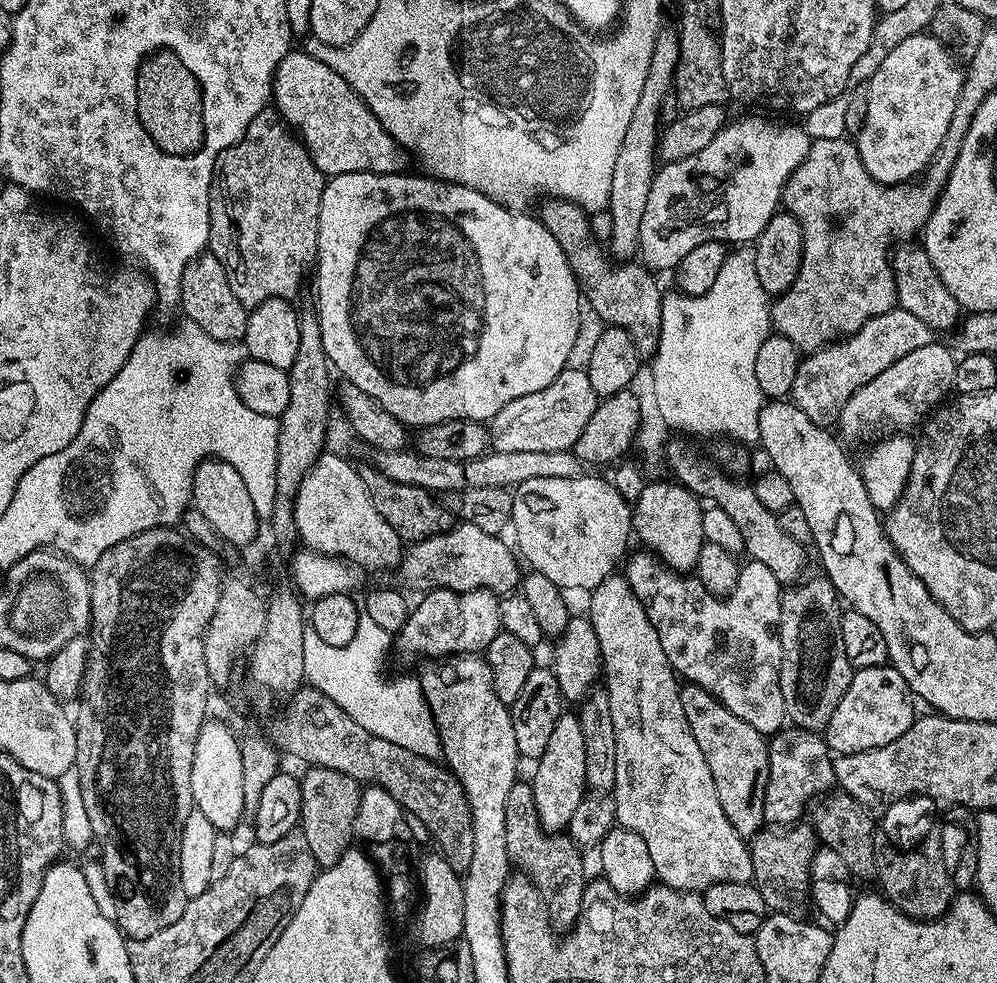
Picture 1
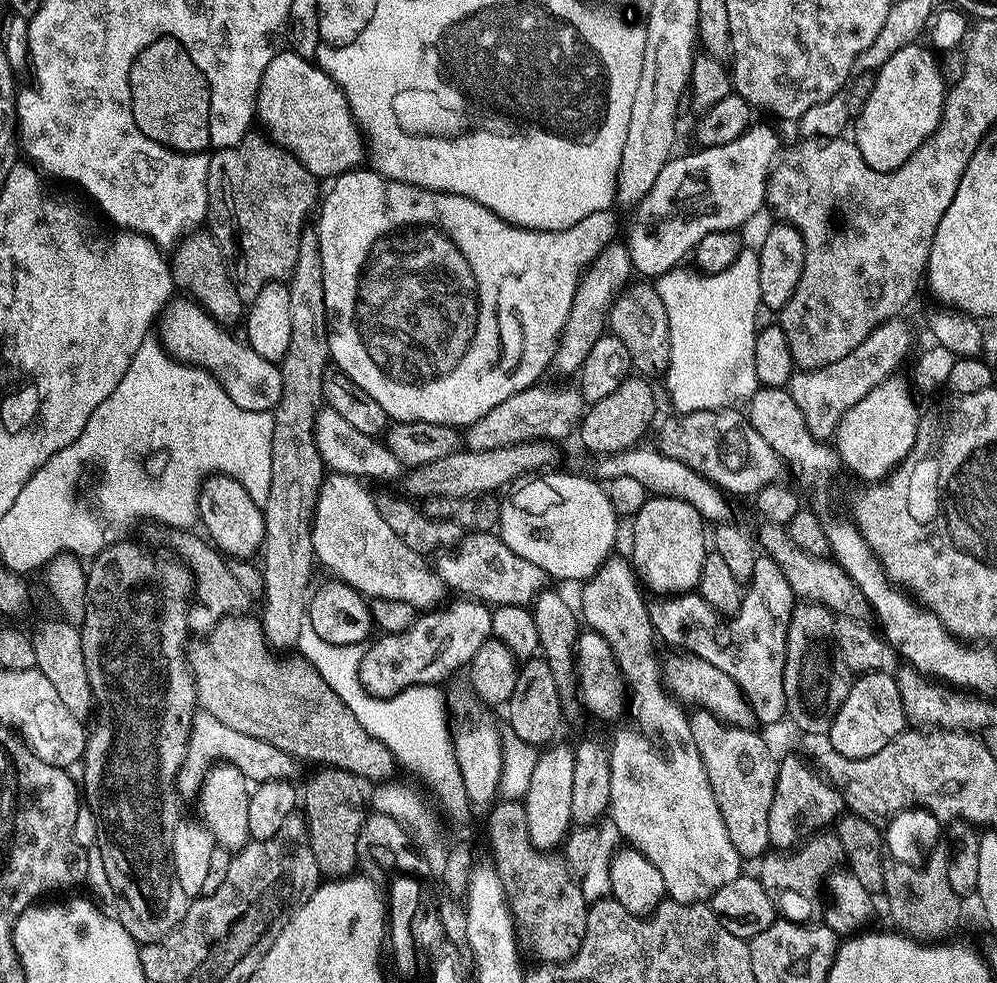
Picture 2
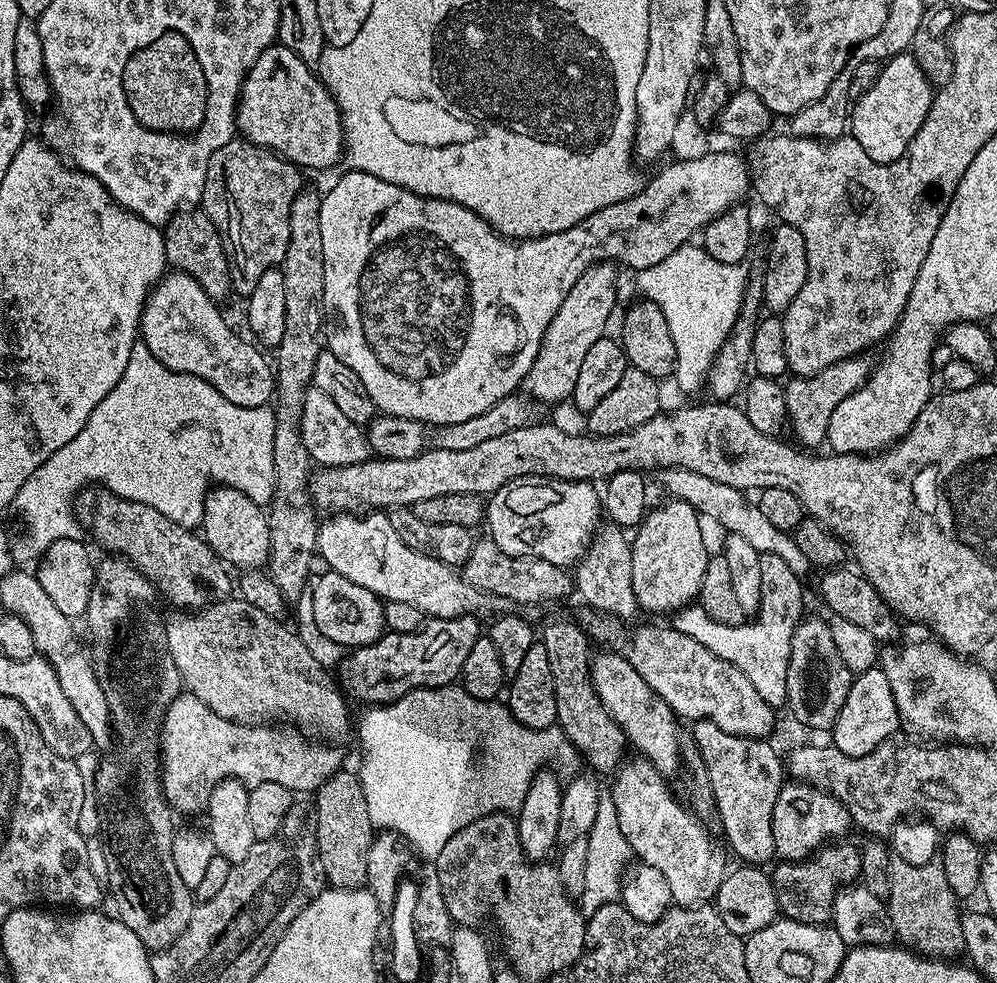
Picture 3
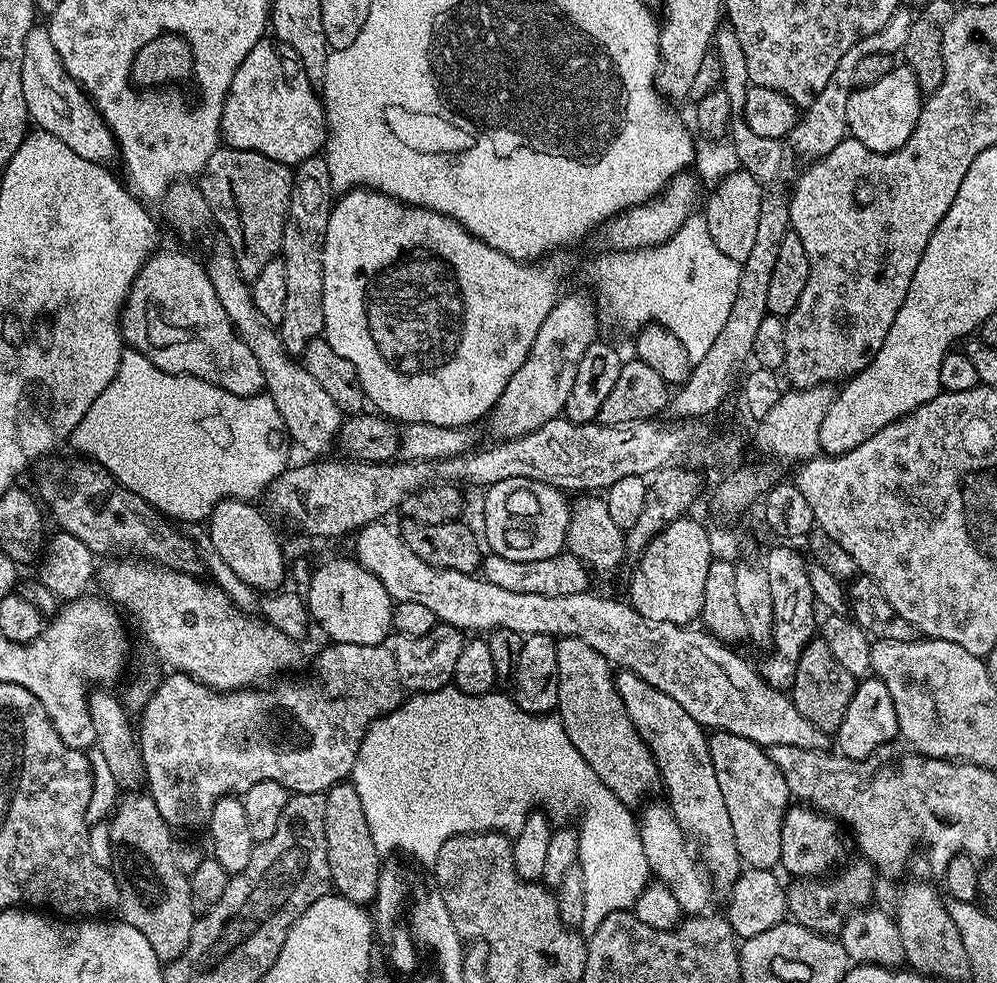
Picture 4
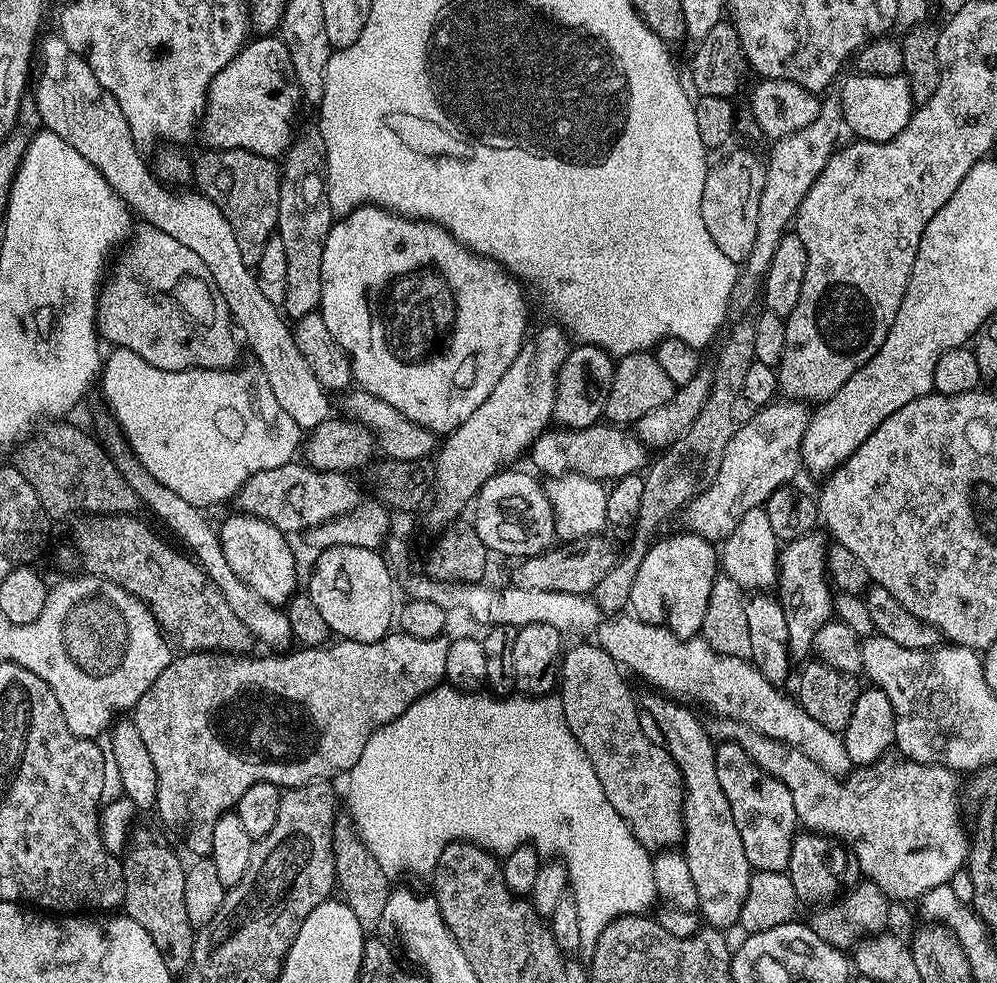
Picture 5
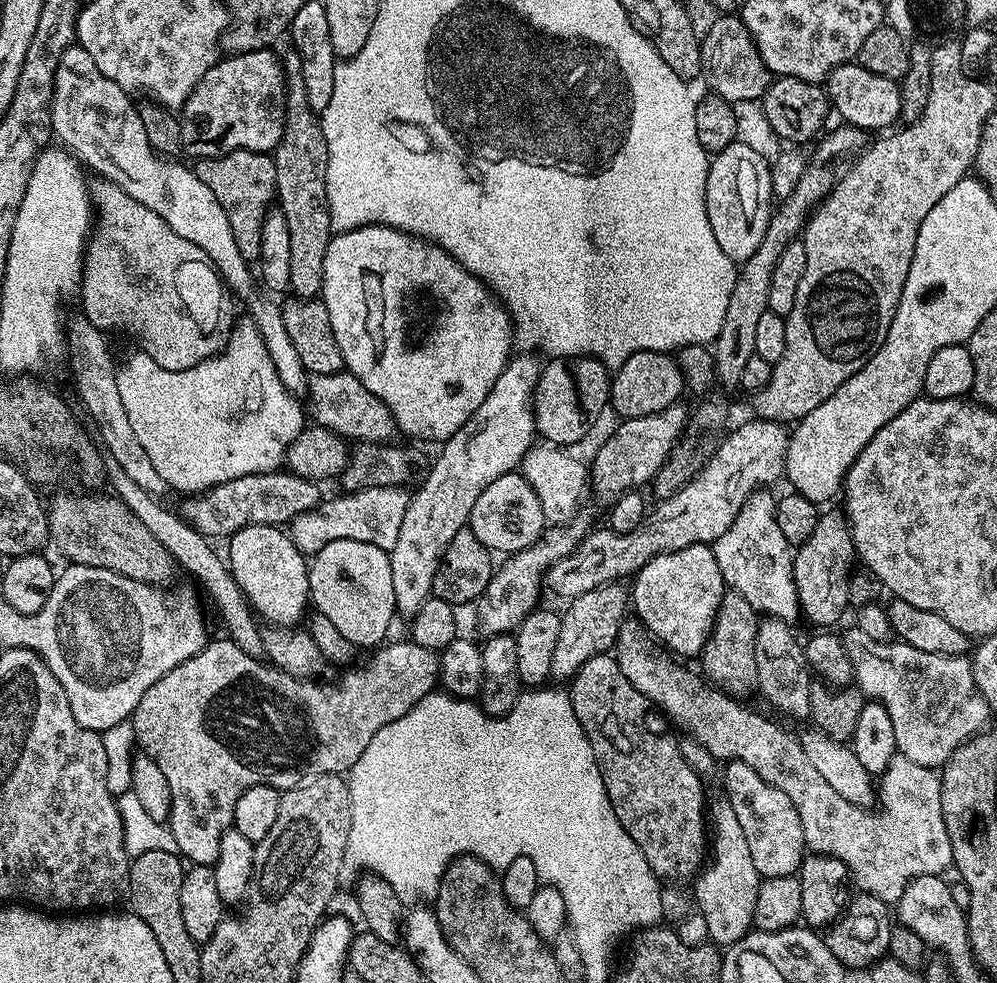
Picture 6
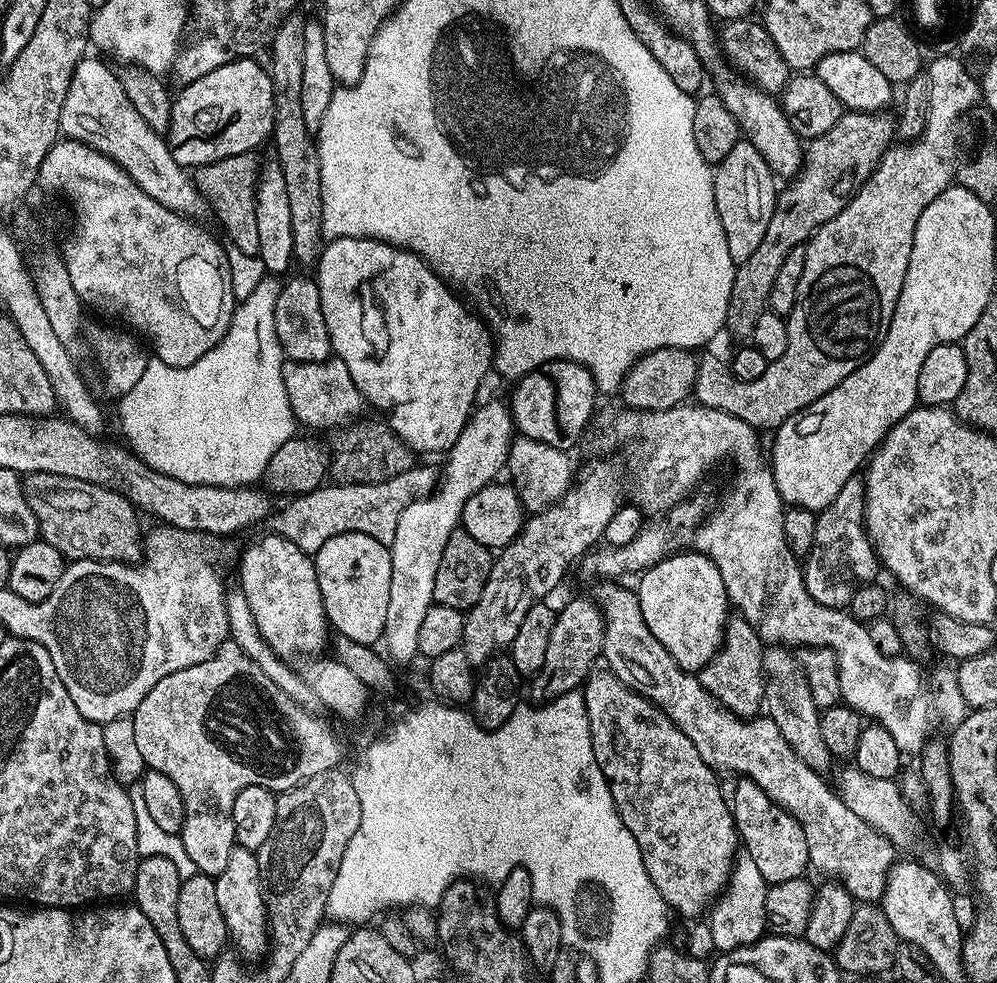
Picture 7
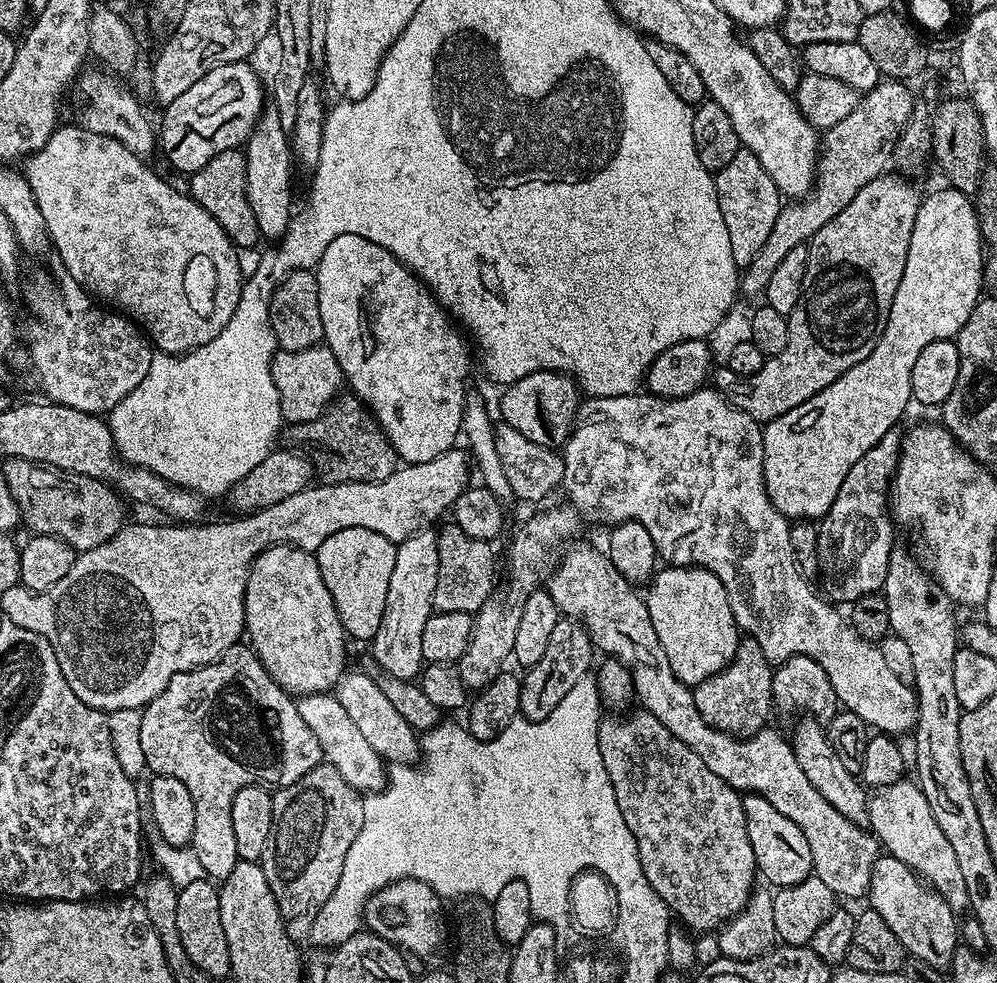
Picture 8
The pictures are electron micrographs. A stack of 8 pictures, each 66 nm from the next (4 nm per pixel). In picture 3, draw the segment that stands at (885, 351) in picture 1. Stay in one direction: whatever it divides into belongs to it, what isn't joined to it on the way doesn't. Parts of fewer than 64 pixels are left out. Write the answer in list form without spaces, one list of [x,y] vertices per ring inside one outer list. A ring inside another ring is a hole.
[[[867,355],[851,356],[842,362],[836,362],[834,366],[828,366],[826,370],[818,370],[813,376],[792,376],[784,384],[784,397],[786,398],[786,410],[788,411],[787,427],[801,440],[803,447],[808,450],[816,450],[819,444],[823,445],[828,439],[828,427],[830,426],[830,414],[843,400],[854,390],[858,390],[865,384],[872,374],[873,361],[868,361]]]

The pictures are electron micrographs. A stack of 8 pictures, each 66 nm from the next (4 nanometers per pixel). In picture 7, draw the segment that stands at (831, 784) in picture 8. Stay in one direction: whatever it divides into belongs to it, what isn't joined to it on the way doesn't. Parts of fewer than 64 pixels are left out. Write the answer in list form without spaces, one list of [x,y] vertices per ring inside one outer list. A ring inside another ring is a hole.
[[[768,646],[764,650],[764,708],[766,714],[782,730],[782,738],[806,766],[816,772],[827,773],[828,763],[834,757],[826,750],[826,742],[822,742],[822,726],[820,725],[821,709],[816,708],[817,697],[812,694],[812,687],[800,668],[800,661],[787,647]]]

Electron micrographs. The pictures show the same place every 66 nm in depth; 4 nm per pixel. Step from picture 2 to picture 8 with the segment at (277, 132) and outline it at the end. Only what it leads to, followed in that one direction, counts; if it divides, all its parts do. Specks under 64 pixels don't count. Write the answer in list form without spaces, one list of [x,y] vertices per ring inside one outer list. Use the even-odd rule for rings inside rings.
[[[239,60],[226,66],[214,66],[210,74],[198,78],[190,90],[163,109],[164,121],[158,124],[158,148],[178,171],[197,172],[214,154],[248,143],[266,107],[265,85],[264,88],[260,85],[260,76],[250,65]]]

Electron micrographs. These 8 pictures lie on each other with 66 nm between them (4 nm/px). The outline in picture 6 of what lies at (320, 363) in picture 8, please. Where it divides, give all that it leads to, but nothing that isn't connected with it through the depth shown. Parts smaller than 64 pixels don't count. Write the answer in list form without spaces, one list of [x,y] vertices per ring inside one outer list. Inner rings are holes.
[[[345,370],[334,374],[309,375],[307,396],[306,408],[311,419],[349,442],[386,444],[397,439],[396,419],[394,414],[390,414],[386,402],[370,394],[370,390],[366,390],[366,386],[362,386],[352,372]]]

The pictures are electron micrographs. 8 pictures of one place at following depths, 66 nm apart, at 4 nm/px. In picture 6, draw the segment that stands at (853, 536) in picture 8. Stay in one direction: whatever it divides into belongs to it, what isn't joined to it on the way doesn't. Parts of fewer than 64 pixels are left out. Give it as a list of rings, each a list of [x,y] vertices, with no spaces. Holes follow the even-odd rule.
[[[821,511],[818,526],[814,526],[814,534],[810,534],[810,538],[806,538],[806,542],[795,549],[792,558],[794,586],[800,599],[800,611],[805,621],[808,619],[812,624],[820,624],[816,626],[836,626],[832,624],[838,623],[840,615],[846,610],[849,611],[850,608],[848,602],[848,578],[854,571],[852,560],[854,564],[857,559],[856,547],[848,529],[847,519],[839,511],[836,512]]]

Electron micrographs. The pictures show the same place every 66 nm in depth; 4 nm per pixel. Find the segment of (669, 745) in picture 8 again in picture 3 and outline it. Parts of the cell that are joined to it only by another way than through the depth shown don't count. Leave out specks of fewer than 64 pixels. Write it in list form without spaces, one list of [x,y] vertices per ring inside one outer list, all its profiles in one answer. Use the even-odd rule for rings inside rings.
[[[575,619],[548,620],[544,624],[542,642],[550,658],[550,674],[554,674],[554,694],[558,702],[556,724],[564,733],[565,740],[588,759],[589,764],[600,772],[615,773],[626,753],[626,737],[618,722],[602,706],[592,685],[592,662],[588,644],[590,637]]]

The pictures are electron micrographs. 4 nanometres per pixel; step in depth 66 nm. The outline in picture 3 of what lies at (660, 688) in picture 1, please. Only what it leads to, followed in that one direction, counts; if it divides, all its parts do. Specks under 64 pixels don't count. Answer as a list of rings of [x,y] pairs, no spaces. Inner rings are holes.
[[[608,522],[592,537],[591,544],[574,568],[574,592],[588,603],[585,605],[591,611],[605,612],[618,620],[631,621],[631,616],[638,612],[638,605],[634,598],[632,546],[625,529]],[[628,758],[621,763],[614,776],[616,781],[610,789],[618,824],[622,826],[622,834],[626,834],[626,842],[632,848],[633,857],[639,863],[662,870],[670,886],[673,905],[694,908],[715,901],[718,886],[722,886],[730,871],[725,849],[720,849],[712,841],[711,834],[700,821],[703,819],[681,797],[680,801],[672,793],[668,785],[671,783],[666,777],[650,761],[635,759]]]

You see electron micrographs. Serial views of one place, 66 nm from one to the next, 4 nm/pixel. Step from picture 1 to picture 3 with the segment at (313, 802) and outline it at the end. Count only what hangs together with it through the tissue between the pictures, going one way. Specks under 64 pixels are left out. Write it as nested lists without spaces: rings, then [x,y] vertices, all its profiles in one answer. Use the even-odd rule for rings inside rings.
[[[341,770],[326,778],[314,793],[314,811],[316,854],[320,857],[325,881],[333,888],[367,885],[367,852],[374,837],[374,825],[359,775],[355,771]]]

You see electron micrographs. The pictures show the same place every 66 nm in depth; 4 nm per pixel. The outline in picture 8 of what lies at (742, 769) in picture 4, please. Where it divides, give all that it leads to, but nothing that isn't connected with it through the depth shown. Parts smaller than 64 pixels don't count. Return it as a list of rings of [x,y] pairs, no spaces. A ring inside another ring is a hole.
[[[748,794],[743,797],[743,801],[746,814],[746,834],[750,834],[750,846],[754,846],[757,873],[763,879],[765,876],[769,880],[767,883],[773,889],[794,886],[805,880],[807,876],[813,875],[810,842],[806,842],[806,834],[802,834],[802,830],[798,830],[798,826],[794,826],[794,822],[790,822],[790,818],[786,818],[786,814],[774,810],[774,806],[770,806],[770,802],[766,802],[766,798]]]

